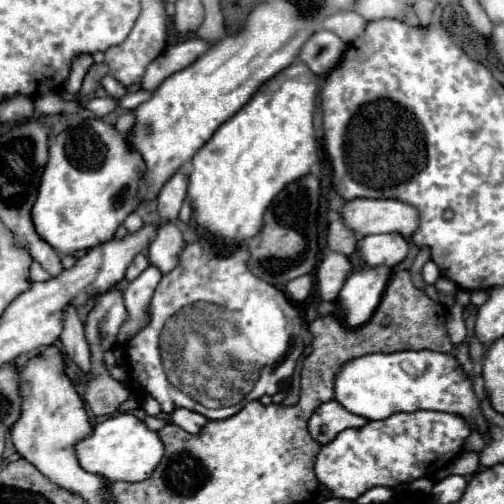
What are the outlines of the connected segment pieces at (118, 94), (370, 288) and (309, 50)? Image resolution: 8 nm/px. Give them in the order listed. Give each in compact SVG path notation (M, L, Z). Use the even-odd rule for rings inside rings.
M104 76L104 78L100 80L100 84L102 84L102 88L104 88L112 98L122 98L122 96L126 94L126 88L124 88L122 84L118 84L112 76Z
M390 266L362 268L348 278L344 290L340 290L340 314L344 322L348 322L348 326L360 326L370 320L382 298L392 270L394 268Z
M318 30L302 46L298 60L302 60L314 74L326 74L328 70L332 70L338 64L344 48L346 44L334 32Z

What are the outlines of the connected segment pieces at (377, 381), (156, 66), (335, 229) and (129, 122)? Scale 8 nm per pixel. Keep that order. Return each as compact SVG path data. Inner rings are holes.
M432 350L366 354L344 364L336 374L336 400L346 410L364 416L366 420L384 420L394 412L436 410L462 416L466 424L480 434L488 432L488 420L476 400L472 378L464 374L454 354Z
M190 38L190 40L178 42L174 46L168 46L160 54L160 58L156 58L148 66L148 70L142 78L142 88L154 92L170 74L190 66L200 54L204 54L208 50L208 46L210 46L210 42L206 42L202 38Z
M336 218L328 226L328 248L342 252L342 254L354 254L356 250L356 234L344 224L342 218Z
M126 112L124 116L120 116L120 118L118 118L118 122L116 122L116 128L118 128L122 134L130 134L130 130L134 128L134 124L136 124L136 118L134 118L134 114L132 114L132 112Z

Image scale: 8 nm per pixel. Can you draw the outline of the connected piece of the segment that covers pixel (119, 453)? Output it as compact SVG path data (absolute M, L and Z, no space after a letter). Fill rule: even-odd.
M126 412L126 414L110 416L104 422L96 424L92 436L76 444L76 454L78 454L80 466L86 472L100 474L112 482L114 480L140 482L148 478L158 466L158 462L162 460L164 444L160 440L160 434L150 430L144 420Z

